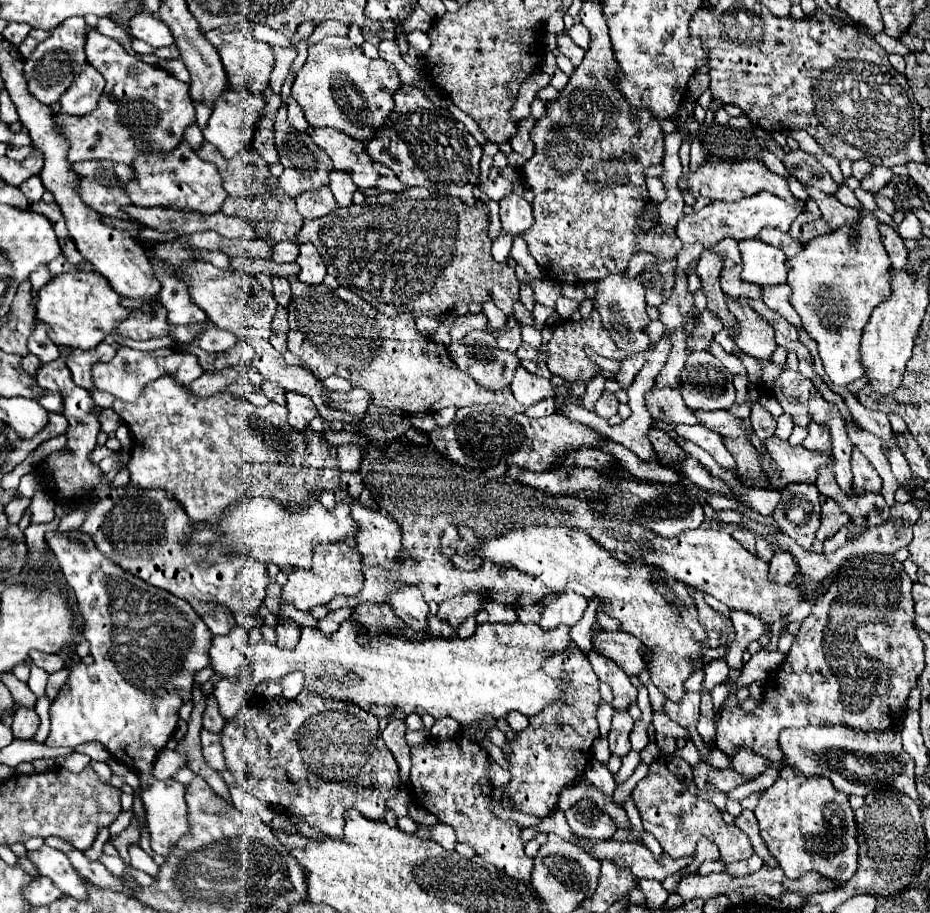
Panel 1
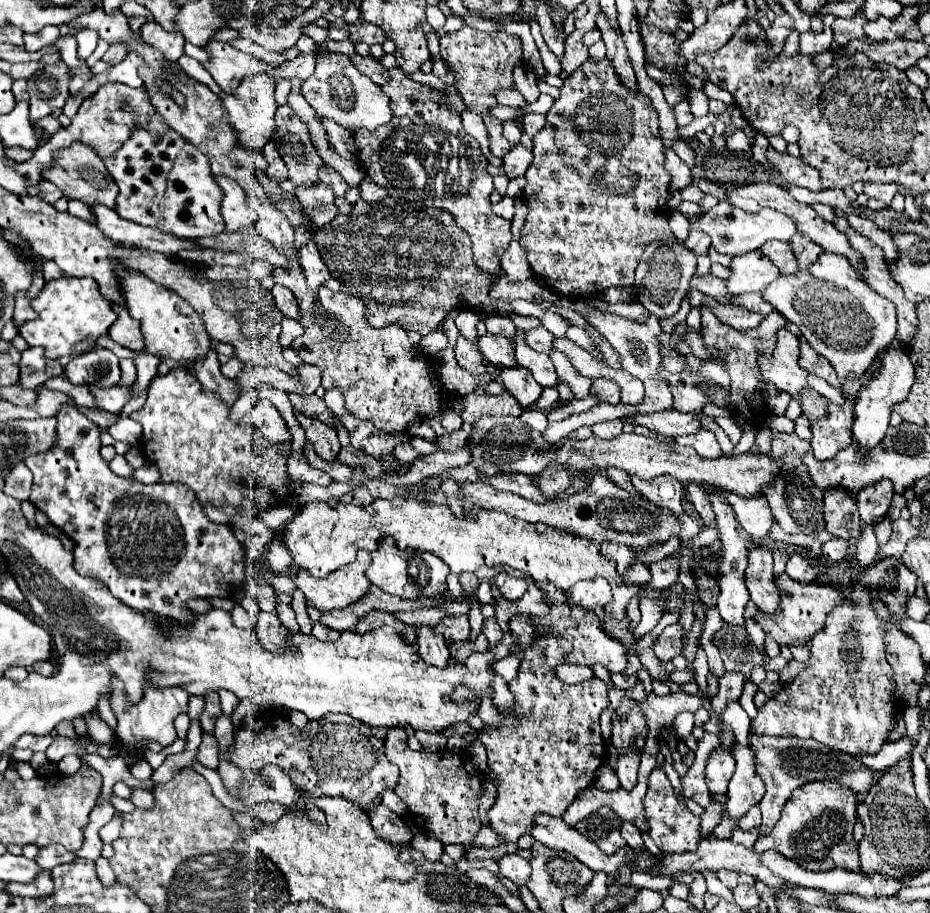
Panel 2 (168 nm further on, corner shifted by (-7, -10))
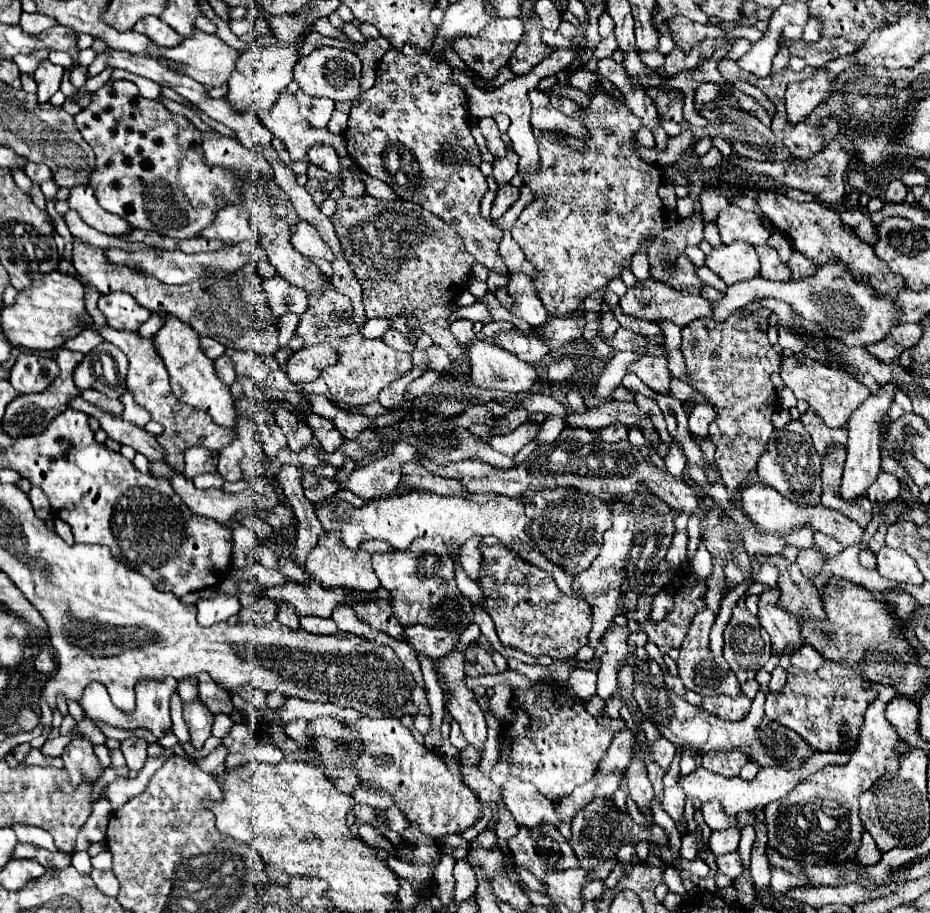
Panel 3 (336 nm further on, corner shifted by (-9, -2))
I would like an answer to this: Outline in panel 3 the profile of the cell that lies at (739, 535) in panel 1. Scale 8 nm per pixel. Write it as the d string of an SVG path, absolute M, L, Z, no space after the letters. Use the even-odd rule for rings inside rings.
M778 587L760 595L758 619L760 619L760 625L770 635L772 655L780 657L786 651L798 651L804 645L804 639L800 635L800 625L794 619L794 615L776 605L778 597L780 597Z

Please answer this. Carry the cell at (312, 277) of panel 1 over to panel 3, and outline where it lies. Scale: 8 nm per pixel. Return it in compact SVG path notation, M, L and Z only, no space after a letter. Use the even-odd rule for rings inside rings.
M298 219L296 225L292 225L292 245L298 253L302 253L304 257L322 257L328 261L334 261L332 251L326 247L326 243L322 241L322 237L318 235L318 231L308 223Z

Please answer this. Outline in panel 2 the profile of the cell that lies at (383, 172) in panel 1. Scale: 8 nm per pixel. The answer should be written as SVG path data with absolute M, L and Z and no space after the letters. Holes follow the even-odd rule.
M364 177L364 181L360 183L360 189L362 189L362 199L364 201L380 201L382 197L388 195L386 187L374 183L370 177Z

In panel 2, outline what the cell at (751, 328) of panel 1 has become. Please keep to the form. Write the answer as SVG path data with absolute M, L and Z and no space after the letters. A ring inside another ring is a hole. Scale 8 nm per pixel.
M780 329L772 355L760 355L760 369L764 383L774 383L794 399L800 399L800 391L806 389L808 373L798 365L798 339L788 329Z

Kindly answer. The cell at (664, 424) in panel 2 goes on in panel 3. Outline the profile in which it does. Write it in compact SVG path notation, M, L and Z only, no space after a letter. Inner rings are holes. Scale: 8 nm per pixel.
M612 399L610 403L586 409L584 413L568 411L564 417L564 427L590 429L590 431L598 431L610 423L624 423L626 427L636 427L636 423L642 421L642 417L646 417L646 411L640 409L636 403Z

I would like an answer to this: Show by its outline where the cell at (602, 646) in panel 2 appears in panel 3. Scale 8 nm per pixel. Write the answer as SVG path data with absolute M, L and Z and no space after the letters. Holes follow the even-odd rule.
M482 543L478 549L484 557L480 577L494 577L494 589L482 591L482 607L494 619L502 645L532 657L550 655L552 659L570 659L582 645L588 645L592 609L584 599L564 595L550 573L526 563L508 547L488 547Z

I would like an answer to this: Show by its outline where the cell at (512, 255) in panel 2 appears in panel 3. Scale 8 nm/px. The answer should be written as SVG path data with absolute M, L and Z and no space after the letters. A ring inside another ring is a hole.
M512 273L510 285L508 285L508 295L514 301L510 313L514 317L526 321L530 327L540 327L548 319L548 313L542 307L542 301L538 299L538 295L532 287L532 279L528 275Z

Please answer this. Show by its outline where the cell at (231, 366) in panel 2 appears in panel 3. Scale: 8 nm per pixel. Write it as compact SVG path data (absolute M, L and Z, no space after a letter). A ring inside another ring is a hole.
M222 355L216 359L216 375L218 379L222 379L222 383L226 383L228 387L234 383L236 379L236 371L234 371L234 363L228 355Z

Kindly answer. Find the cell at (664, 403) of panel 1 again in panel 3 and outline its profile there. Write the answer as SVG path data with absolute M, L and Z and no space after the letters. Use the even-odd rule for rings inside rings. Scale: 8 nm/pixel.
M524 423L524 425L520 425L516 431L512 431L512 433L508 433L508 435L496 435L496 437L490 441L490 445L492 445L494 449L500 449L500 451L502 451L504 455L508 455L508 457L514 457L514 455L520 451L520 447L526 445L532 435L536 435L536 431L538 431L538 425L528 425L528 423Z

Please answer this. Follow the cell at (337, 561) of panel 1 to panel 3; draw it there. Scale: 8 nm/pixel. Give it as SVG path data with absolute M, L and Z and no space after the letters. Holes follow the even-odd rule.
M324 531L318 539L318 545L312 549L306 561L306 569L314 575L314 579L330 589L330 587L346 587L346 589L360 589L364 593L372 593L380 587L380 581L372 569L372 553L376 551L374 543L362 543L358 551L350 551L342 543L342 535L334 535L334 531Z

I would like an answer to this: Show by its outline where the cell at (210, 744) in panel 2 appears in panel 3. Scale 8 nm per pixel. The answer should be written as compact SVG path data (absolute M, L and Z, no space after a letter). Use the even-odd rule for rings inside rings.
M188 701L184 703L184 721L186 727L190 731L190 743L194 749L202 749L204 741L210 737L210 727L212 727L212 713L208 711L208 707L200 701Z

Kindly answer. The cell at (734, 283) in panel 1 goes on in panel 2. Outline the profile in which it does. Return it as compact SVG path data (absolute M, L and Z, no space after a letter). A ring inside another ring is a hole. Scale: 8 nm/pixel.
M712 275L692 277L690 287L702 291L704 295L714 297L718 303L730 303L730 293L726 289L726 279L718 279L718 277L712 277Z

